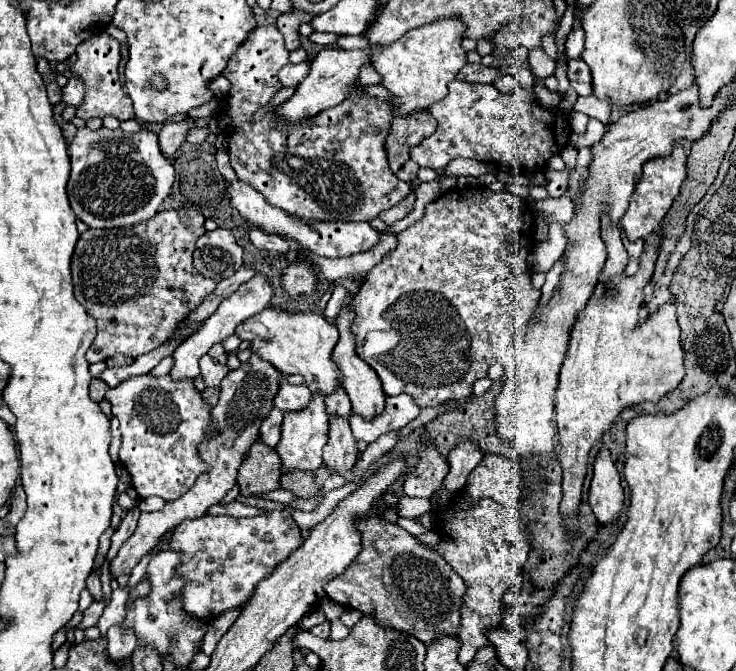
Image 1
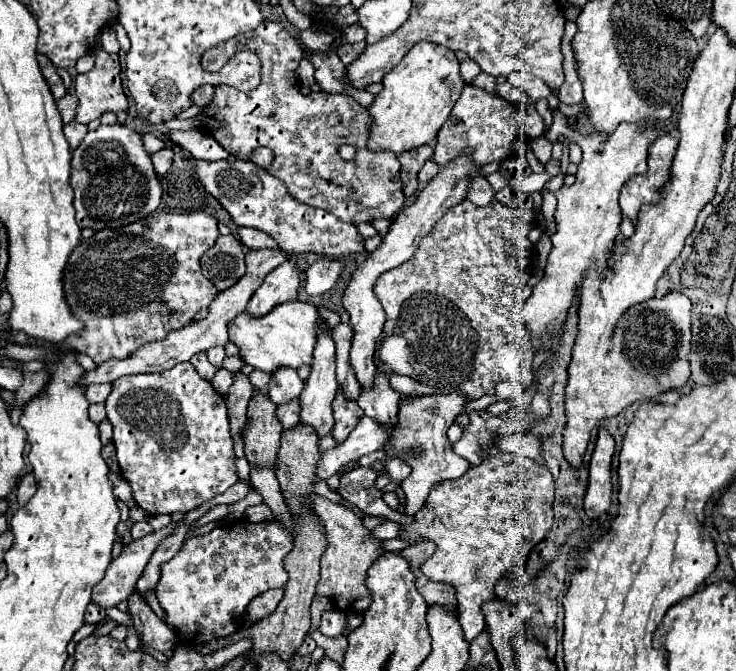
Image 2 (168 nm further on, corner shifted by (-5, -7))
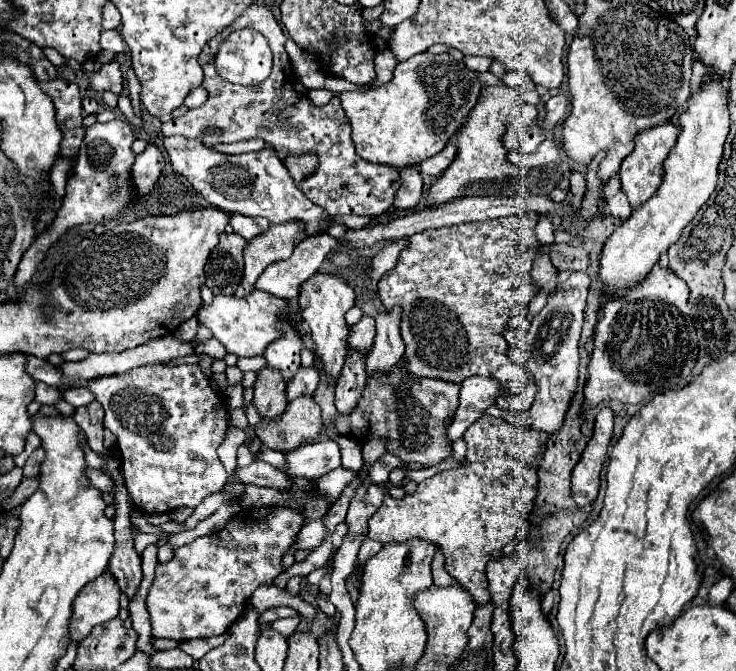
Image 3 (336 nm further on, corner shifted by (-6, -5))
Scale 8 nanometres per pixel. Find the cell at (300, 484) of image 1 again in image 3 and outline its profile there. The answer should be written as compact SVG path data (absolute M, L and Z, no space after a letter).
M299 397L287 403L285 413L277 421L261 421L253 429L263 445L287 453L323 431L321 409L313 397Z

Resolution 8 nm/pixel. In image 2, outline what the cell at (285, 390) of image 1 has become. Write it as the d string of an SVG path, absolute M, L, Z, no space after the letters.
M278 369L278 371L272 375L268 387L270 387L268 397L270 397L276 405L284 405L284 403L300 397L304 383L300 381L300 377L296 375L294 369Z

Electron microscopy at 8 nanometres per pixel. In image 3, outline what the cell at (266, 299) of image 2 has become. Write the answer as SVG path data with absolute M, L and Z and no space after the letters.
M317 233L317 237L307 237L303 239L297 249L293 251L293 255L285 261L277 261L273 265L269 265L261 277L257 279L255 287L261 289L261 291L267 291L275 297L281 297L281 299L289 299L289 301L297 301L299 297L299 287L321 267L321 263L327 259L327 255L331 255L333 251L341 251L343 247L339 245L339 241L335 237L329 237L327 233Z

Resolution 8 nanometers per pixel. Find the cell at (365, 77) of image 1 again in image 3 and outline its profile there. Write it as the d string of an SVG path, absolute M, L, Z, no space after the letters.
M383 49L375 55L375 71L377 71L377 77L373 81L373 85L383 85L383 83L389 83L391 77L393 77L393 69L397 67L397 61L391 53L391 49Z

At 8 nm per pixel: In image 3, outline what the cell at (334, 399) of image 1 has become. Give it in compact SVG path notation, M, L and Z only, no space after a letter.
M363 315L363 319L359 319L359 323L351 327L349 347L367 353L373 345L373 337L375 337L375 321L373 321L373 317Z

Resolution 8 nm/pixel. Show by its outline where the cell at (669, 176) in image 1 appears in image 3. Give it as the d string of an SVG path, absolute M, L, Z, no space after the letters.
M667 121L663 125L657 125L657 127L649 129L649 131L637 133L637 137L633 141L635 147L623 159L621 169L619 169L623 191L627 193L629 203L631 203L633 209L637 209L639 205L643 205L657 191L657 187L661 185L661 181L663 181L663 161L667 159L669 151L673 149L673 145L677 141L677 135L679 135L679 129L671 121Z

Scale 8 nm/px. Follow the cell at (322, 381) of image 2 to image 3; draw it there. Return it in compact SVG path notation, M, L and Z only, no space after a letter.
M315 273L305 285L301 285L299 293L299 315L303 321L307 321L313 341L317 347L317 353L323 361L323 373L337 379L341 375L341 367L347 355L347 335L349 327L345 323L345 313L355 305L355 291L345 283L345 279L337 273Z

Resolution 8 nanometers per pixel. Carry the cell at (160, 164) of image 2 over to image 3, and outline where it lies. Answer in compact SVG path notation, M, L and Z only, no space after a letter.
M151 143L147 145L147 149L141 155L137 155L137 159L133 163L133 189L137 189L137 199L147 195L153 189L155 181L161 175L163 165L165 165L165 161L163 161L161 151Z

